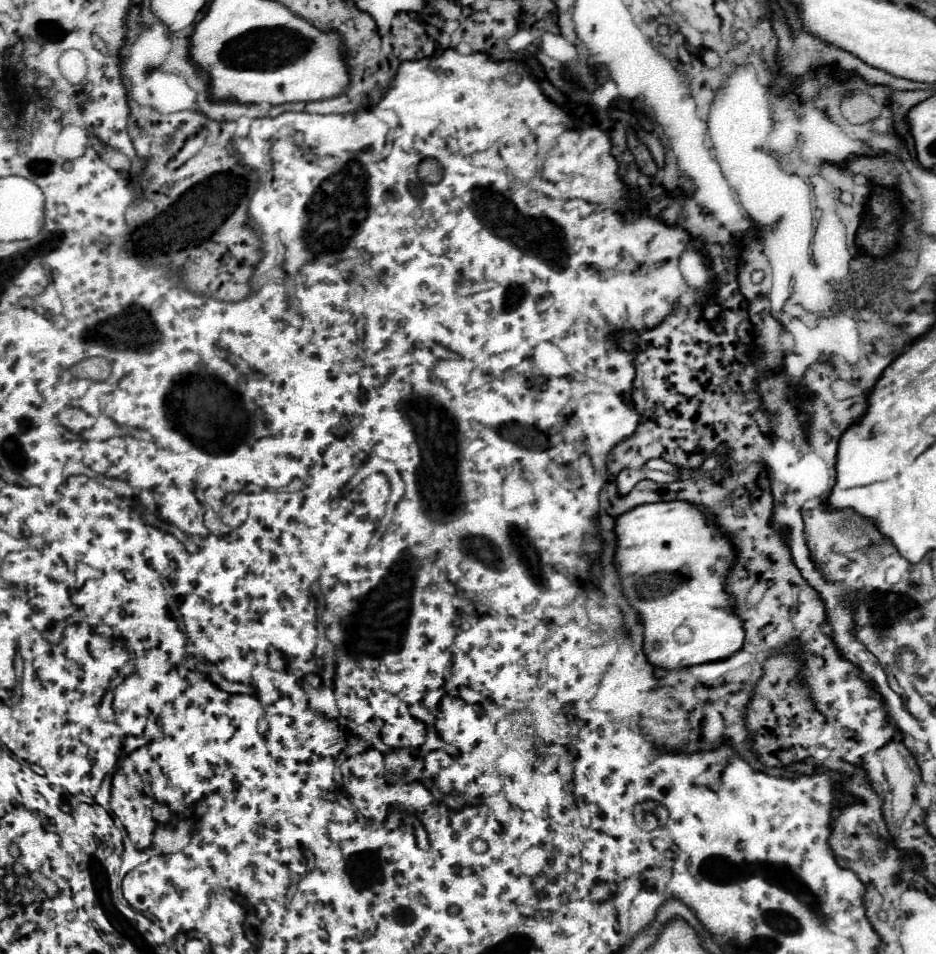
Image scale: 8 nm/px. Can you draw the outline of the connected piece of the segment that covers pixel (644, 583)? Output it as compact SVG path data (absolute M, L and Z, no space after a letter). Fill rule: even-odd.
M680 500L642 504L616 518L614 534L614 566L622 580L622 594L642 620L644 654L654 668L676 670L704 662L716 662L742 648L742 620L734 616L722 584L726 576L726 564L730 564L730 540L726 540L726 536L722 536L718 528L710 528L710 524L706 524L702 508L694 508L694 504L686 504ZM682 564L692 570L690 578L678 572Z

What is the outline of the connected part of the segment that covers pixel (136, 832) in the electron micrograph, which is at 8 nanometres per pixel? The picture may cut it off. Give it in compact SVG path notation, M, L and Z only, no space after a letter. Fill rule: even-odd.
M144 796L144 798L138 798L138 800L130 800L130 802L132 802L130 804L132 816L128 816L126 820L122 818L120 822L124 824L130 842L136 848L144 850L152 844L154 831L158 828L158 822L154 822L152 818L152 806L155 801L149 796Z

